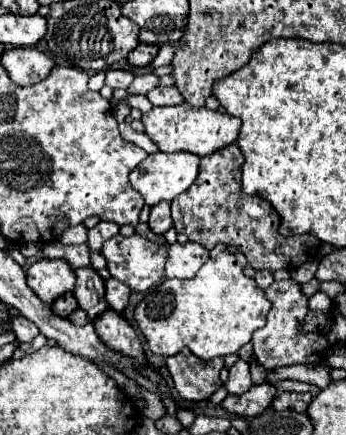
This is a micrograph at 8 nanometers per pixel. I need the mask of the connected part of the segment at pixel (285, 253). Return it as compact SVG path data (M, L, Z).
M229 145L211 157L201 159L199 181L187 193L181 193L171 201L173 223L177 233L185 233L189 241L213 249L217 243L235 247L247 257L247 263L255 269L267 269L271 273L279 269L293 271L305 261L313 259L321 247L311 235L283 237L279 229L279 215L261 197L247 197L241 191L241 165L245 157L237 145Z

